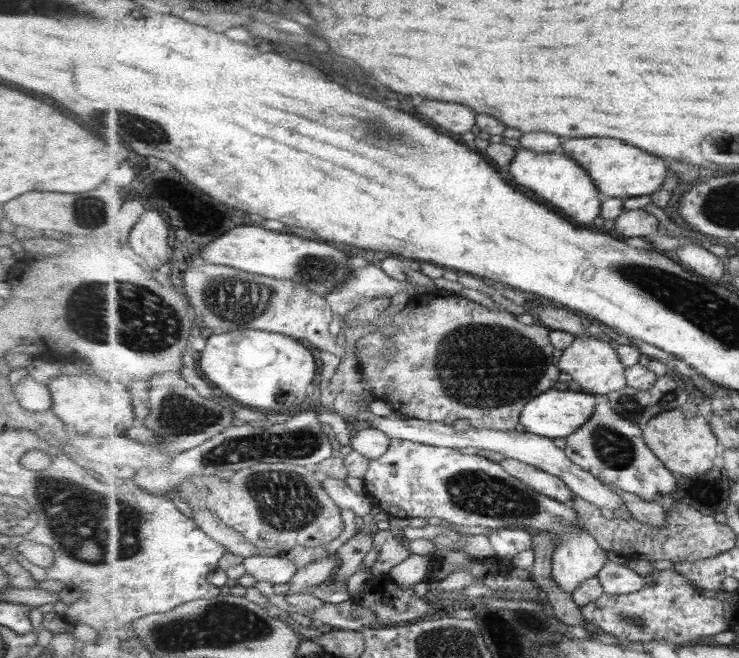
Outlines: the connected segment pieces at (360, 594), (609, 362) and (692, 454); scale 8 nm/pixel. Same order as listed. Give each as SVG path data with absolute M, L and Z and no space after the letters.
M388 574L373 575L351 599L373 611L378 619L369 627L392 627L418 621L431 611L425 598L415 596L413 586L401 586Z
M577 337L569 348L562 351L557 363L563 372L571 375L572 381L581 386L583 392L591 395L606 396L629 386L626 378L627 366L621 360L620 353L609 342L596 337Z
M692 400L651 419L643 428L645 442L665 466L679 476L695 476L712 470L718 463L722 446L708 418L701 415L699 406Z

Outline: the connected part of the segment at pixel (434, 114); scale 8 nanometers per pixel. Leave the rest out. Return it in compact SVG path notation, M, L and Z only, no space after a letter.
M423 100L415 110L423 114L430 124L456 137L471 132L476 124L477 114L469 106L463 106L463 104Z

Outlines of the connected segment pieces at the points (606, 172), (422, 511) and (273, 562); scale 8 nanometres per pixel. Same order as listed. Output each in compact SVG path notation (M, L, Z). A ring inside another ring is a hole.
M571 138L563 142L563 152L576 160L591 176L604 197L633 198L649 196L661 188L665 178L670 176L670 165L641 148L609 138Z
M392 439L389 450L377 460L370 460L364 480L364 492L374 505L385 510L392 517L443 519L459 526L484 526L491 531L500 528L522 528L533 532L551 531L557 540L551 562L552 578L565 591L574 592L586 581L598 576L607 560L607 550L582 524L580 516L560 500L533 490L528 484L511 476L499 462L478 455L461 454L459 449L429 446L411 440Z
M267 552L259 556L246 558L243 563L246 573L257 581L279 584L288 583L302 565L295 560L283 558L279 554L274 556Z

